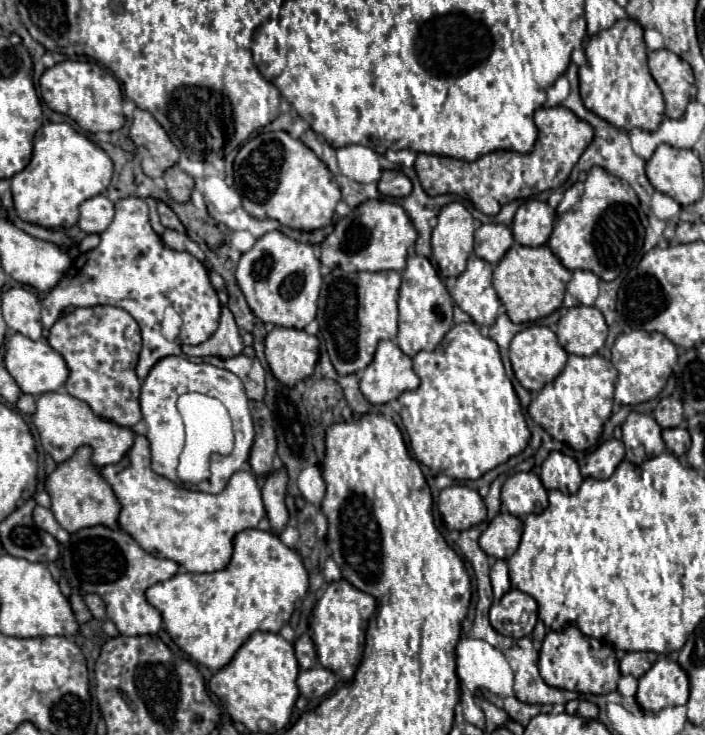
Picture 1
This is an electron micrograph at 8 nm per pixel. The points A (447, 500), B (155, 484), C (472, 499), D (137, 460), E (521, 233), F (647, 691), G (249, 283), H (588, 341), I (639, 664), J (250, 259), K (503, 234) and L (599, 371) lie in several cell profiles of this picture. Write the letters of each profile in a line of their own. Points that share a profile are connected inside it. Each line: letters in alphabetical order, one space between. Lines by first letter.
A C
B D
E
F
G J
H
I
K
L

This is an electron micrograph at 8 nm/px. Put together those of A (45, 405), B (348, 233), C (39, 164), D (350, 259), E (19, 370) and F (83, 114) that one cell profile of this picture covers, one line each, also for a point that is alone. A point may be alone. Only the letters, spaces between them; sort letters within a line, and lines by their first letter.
A
B D
C
E
F

